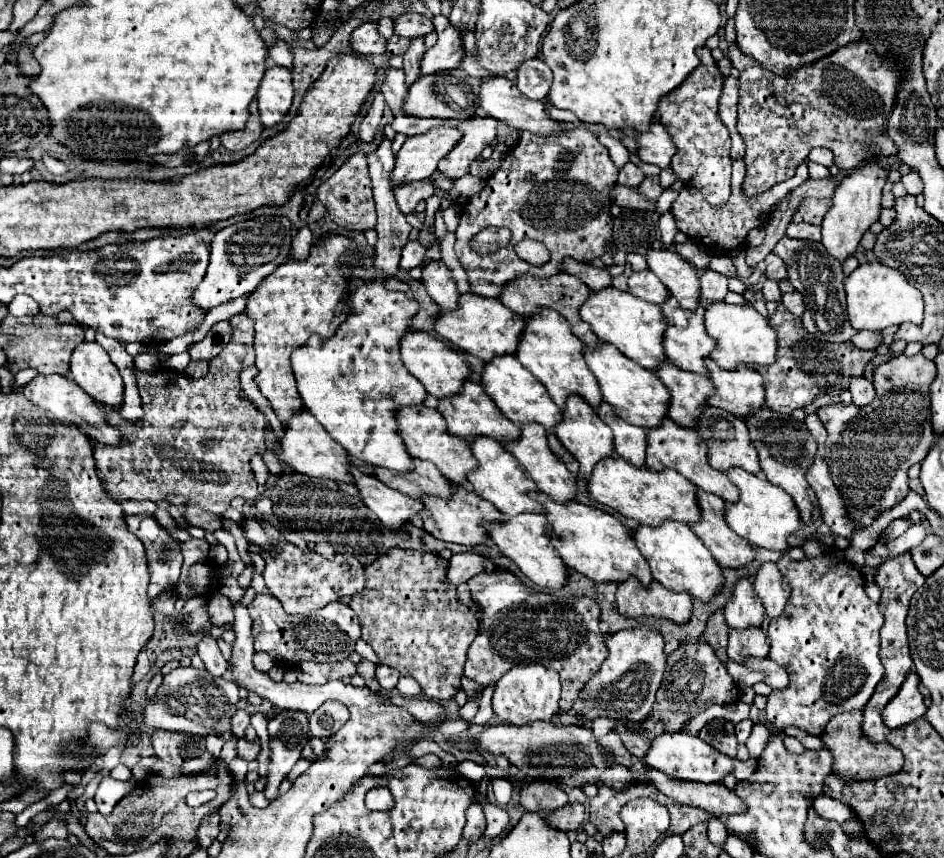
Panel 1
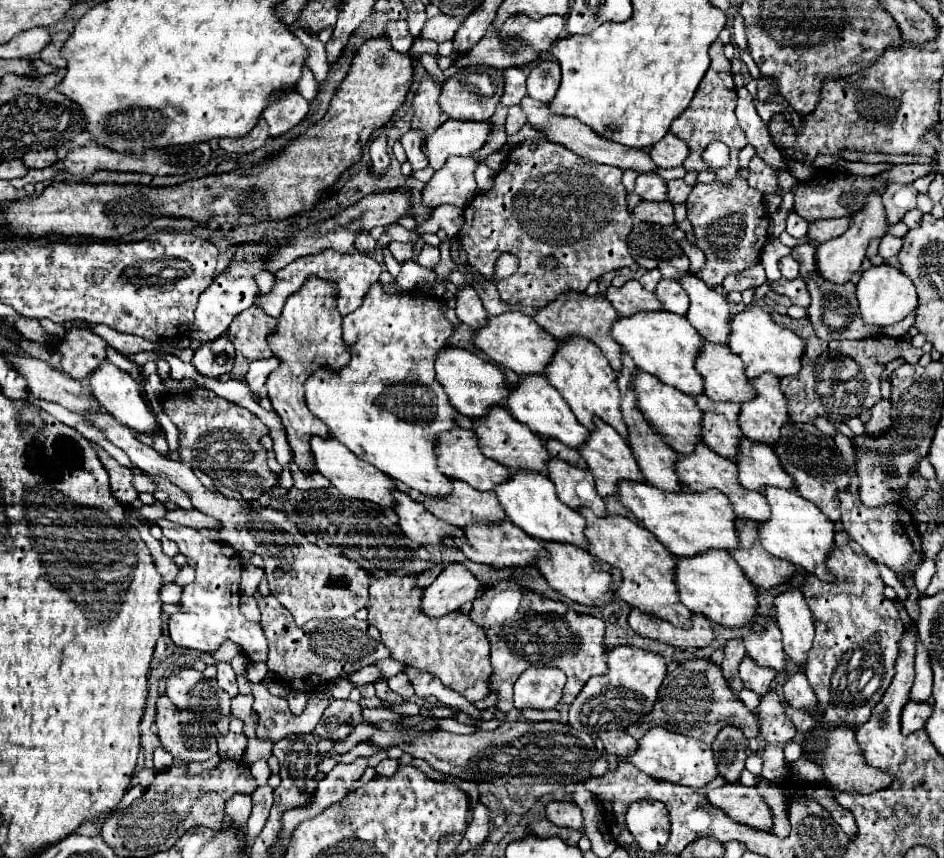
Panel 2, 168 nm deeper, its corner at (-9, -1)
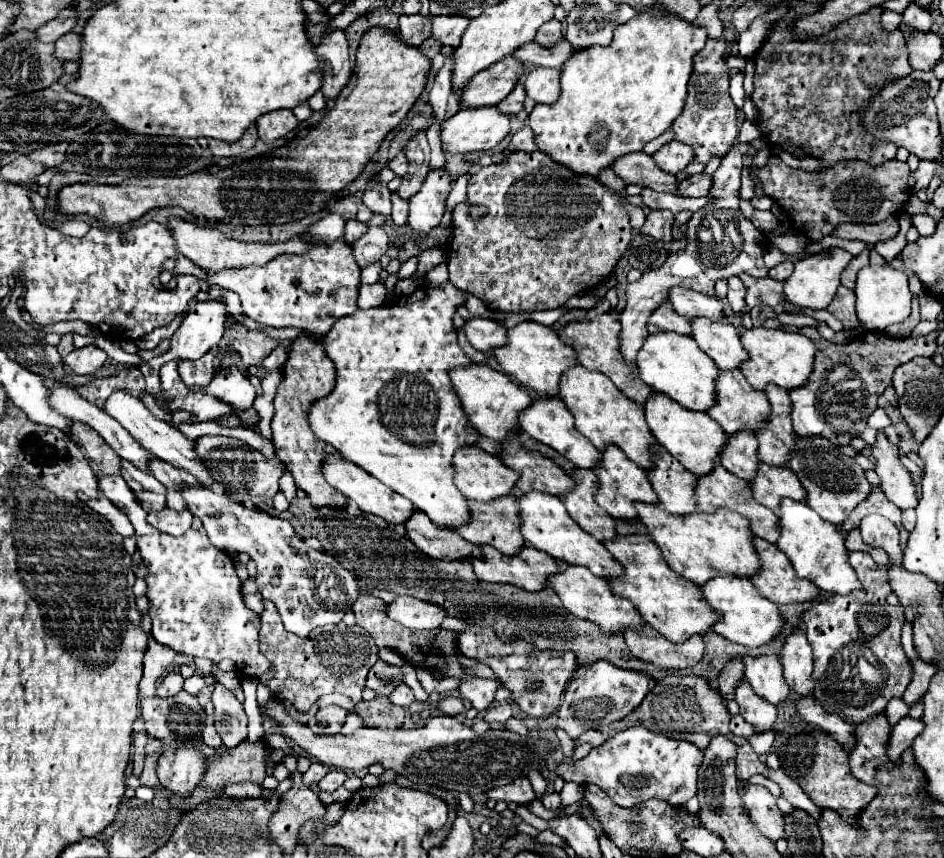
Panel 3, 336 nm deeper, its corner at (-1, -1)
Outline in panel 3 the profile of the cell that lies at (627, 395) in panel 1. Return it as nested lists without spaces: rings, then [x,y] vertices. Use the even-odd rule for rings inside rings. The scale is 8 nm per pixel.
[[[654,392],[648,398],[648,402],[644,404],[644,412],[646,412],[646,422],[656,440],[660,442],[660,446],[664,446],[692,474],[696,476],[710,474],[714,466],[720,462],[720,454],[728,444],[728,436],[724,434],[720,424],[716,424],[708,414],[696,414],[692,410],[684,410],[682,406],[678,406],[678,402],[672,402],[668,396],[658,392]]]

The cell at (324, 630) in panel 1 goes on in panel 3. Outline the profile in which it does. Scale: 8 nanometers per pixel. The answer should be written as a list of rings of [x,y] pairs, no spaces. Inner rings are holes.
[[[272,604],[266,606],[262,614],[260,650],[274,664],[272,670],[260,678],[260,682],[266,684],[278,700],[290,702],[298,712],[308,712],[320,696],[330,692],[340,692],[358,704],[362,700],[366,674],[378,660],[376,646],[370,646],[368,636],[310,634],[310,638],[298,638],[296,634],[288,634]]]

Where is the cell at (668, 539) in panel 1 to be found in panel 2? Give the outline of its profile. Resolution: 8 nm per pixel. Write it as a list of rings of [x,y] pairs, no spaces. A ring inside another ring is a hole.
[[[706,550],[694,556],[676,558],[674,582],[680,594],[680,602],[690,612],[700,612],[708,620],[720,622],[722,626],[750,624],[756,614],[754,586],[726,550]]]

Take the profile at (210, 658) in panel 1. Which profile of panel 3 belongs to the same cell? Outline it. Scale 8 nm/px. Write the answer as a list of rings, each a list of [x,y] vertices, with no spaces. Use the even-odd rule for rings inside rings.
[[[216,684],[212,702],[214,702],[214,728],[220,734],[222,744],[226,748],[236,748],[240,742],[248,738],[248,728],[246,728],[248,720],[242,704],[222,684]]]

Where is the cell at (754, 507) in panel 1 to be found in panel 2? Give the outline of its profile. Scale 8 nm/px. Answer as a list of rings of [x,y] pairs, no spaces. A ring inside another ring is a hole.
[[[766,486],[762,494],[772,508],[772,516],[758,524],[758,538],[764,550],[816,574],[820,580],[832,580],[832,574],[828,574],[824,562],[828,558],[828,550],[834,546],[834,522],[828,520],[812,502],[800,498],[796,490]]]

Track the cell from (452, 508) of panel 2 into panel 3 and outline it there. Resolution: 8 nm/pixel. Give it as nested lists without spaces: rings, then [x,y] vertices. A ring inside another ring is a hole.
[[[508,494],[504,498],[498,498],[498,502],[488,502],[488,504],[480,504],[480,502],[468,502],[472,508],[472,522],[468,522],[468,526],[462,526],[460,530],[456,530],[464,540],[482,546],[494,546],[496,550],[500,550],[502,554],[512,554],[516,556],[522,548],[524,548],[524,536],[520,534],[520,506],[516,502],[514,494]]]

